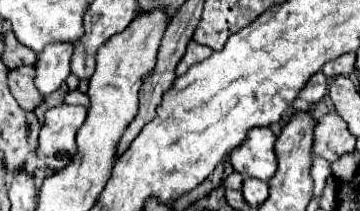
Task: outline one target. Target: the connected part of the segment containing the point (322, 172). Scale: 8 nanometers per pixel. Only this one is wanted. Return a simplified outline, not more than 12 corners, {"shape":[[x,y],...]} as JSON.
{"shape":[[313,155],[315,185],[325,189],[325,179],[331,165],[325,159]]}

